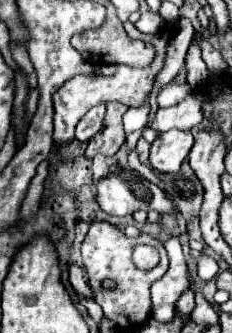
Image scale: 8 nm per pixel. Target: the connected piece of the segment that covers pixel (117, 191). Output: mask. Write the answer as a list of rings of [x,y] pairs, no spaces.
[[[111,166],[111,174],[105,180],[95,182],[95,186],[97,202],[107,214],[125,216],[137,210],[157,210],[159,214],[175,212],[173,202],[159,186],[141,180],[121,166]]]

